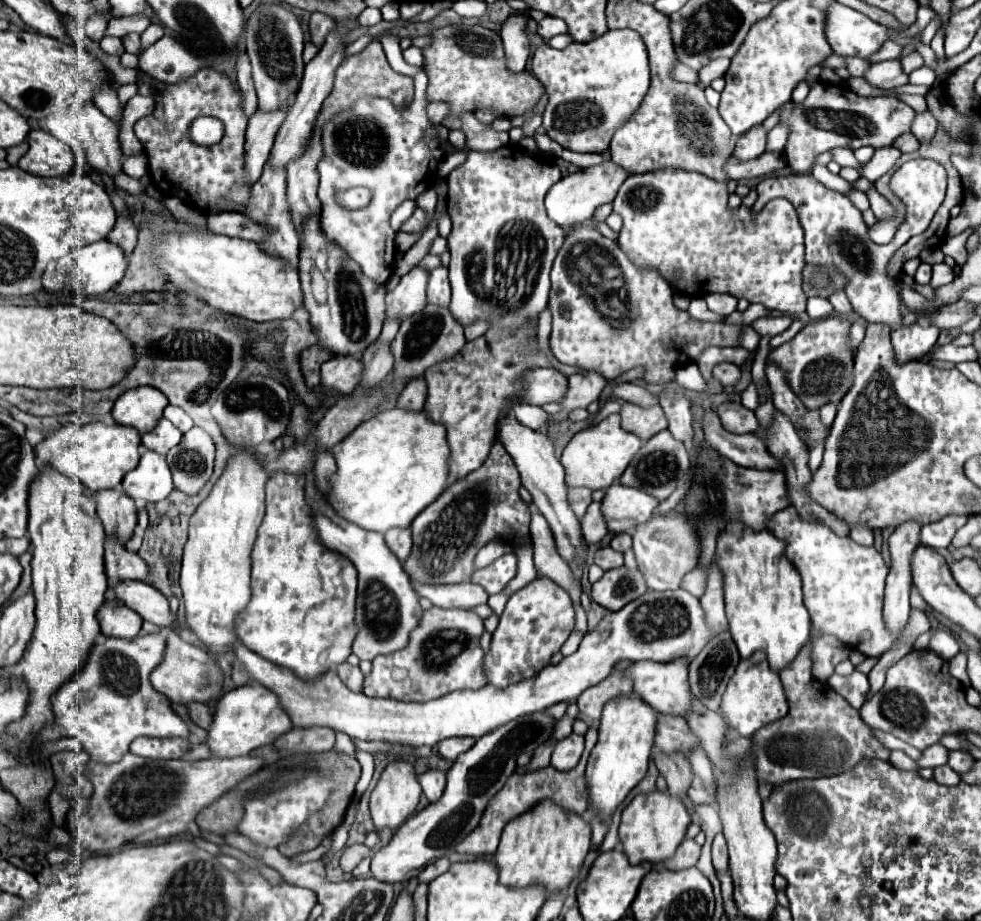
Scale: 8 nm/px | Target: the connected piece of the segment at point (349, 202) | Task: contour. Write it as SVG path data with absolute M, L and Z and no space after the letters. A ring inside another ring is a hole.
M351 188L351 190L345 190L337 196L337 200L347 206L347 208L361 208L361 206L367 206L369 204L369 190L365 188Z

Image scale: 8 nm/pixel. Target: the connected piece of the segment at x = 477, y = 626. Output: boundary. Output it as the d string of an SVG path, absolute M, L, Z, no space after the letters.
M433 606L423 614L421 624L413 630L403 650L373 660L373 670L365 676L365 696L393 698L399 702L429 702L455 690L477 690L485 686L487 676L483 670L483 650L479 646L483 632L483 618L473 610Z

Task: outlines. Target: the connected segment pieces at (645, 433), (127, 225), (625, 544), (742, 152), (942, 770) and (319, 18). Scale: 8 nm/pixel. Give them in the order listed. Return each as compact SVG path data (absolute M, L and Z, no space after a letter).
M625 402L621 406L619 416L621 416L621 428L627 430L627 432L633 432L643 442L649 440L651 436L655 436L659 430L667 428L665 414L659 406L643 410L641 406L633 406L633 404Z
M117 218L113 230L107 234L109 242L115 242L123 248L125 256L131 256L135 244L137 244L137 224L131 218Z
M623 532L623 534L615 534L613 540L611 540L611 548L619 550L619 552L625 552L631 548L631 534Z
M757 124L737 140L733 156L737 156L739 160L751 160L763 154L765 148L767 148L767 132L761 124Z
M939 766L933 770L933 778L935 782L943 784L943 786L957 786L961 782L961 776L955 770L949 770L949 766Z
M313 12L311 20L309 20L309 32L311 32L311 42L315 46L321 46L327 38L327 34L335 28L335 20L329 18L323 12Z

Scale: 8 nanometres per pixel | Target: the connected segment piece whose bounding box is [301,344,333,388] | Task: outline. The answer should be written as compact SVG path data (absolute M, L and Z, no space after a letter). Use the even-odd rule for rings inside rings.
M313 344L311 348L303 350L301 352L301 370L303 370L303 376L305 376L305 382L309 388L315 388L319 386L321 382L321 376L319 376L319 368L325 360L333 358L333 352L325 350L323 346L319 344Z

